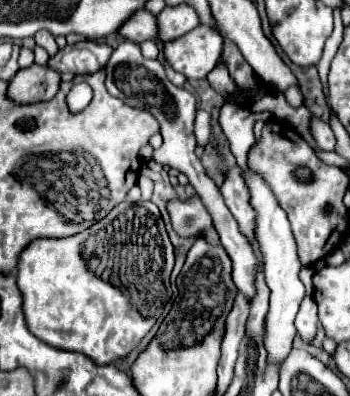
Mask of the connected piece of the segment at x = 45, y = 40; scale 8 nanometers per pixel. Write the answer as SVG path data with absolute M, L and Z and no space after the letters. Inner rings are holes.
M42 29L40 33L34 35L34 41L38 45L42 45L50 55L56 55L58 53L58 45L56 45L56 39L52 37L52 33L46 33L46 29Z

